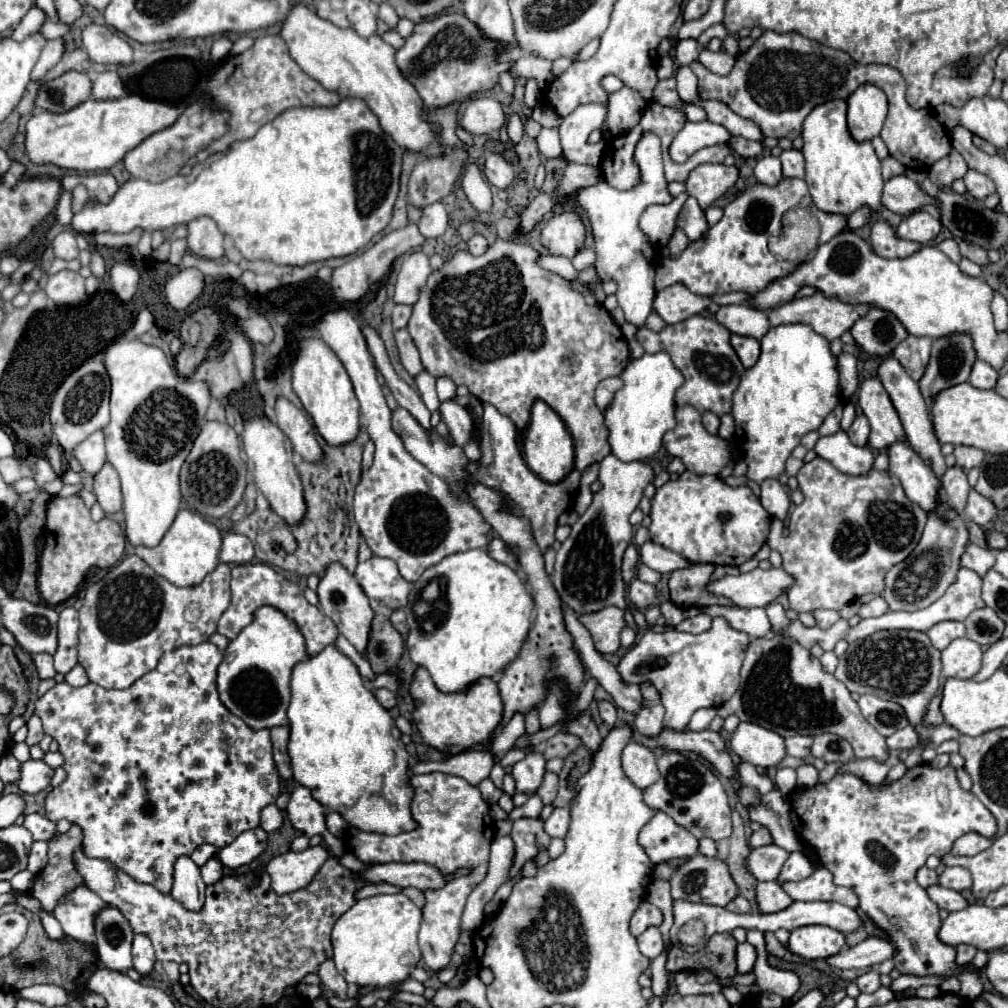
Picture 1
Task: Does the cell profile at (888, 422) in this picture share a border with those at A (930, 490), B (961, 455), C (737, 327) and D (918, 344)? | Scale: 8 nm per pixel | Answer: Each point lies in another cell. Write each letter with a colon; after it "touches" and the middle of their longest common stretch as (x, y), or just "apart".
A: touches (894, 443)
B: apart
C: apart
D: apart

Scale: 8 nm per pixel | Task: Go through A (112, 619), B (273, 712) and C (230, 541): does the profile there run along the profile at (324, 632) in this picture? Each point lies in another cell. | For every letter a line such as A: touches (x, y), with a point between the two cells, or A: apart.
A: touches (230, 598)
B: touches (279, 611)
C: touches (242, 563)

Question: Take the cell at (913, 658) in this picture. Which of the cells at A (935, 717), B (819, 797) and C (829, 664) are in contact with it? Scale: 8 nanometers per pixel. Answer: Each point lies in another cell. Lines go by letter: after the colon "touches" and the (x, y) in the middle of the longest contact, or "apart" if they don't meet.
A: touches (926, 712)
B: touches (916, 765)
C: touches (837, 665)

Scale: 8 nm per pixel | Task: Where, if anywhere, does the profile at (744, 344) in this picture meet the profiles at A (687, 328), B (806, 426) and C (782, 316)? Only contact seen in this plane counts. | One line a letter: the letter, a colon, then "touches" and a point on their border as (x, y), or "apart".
A: touches (735, 352)
B: touches (757, 358)
C: apart

